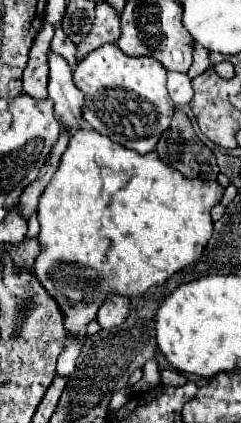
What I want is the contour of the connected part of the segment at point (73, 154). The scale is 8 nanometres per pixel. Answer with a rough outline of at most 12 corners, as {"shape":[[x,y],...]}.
{"shape":[[96,130],[40,196],[72,374],[106,294],[196,264],[224,188]]}

